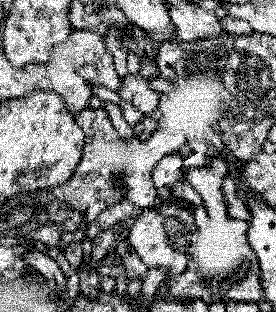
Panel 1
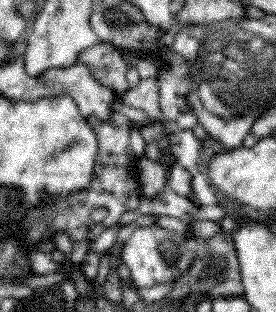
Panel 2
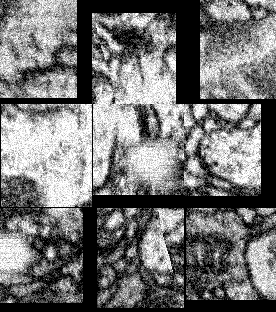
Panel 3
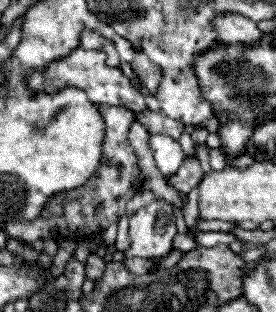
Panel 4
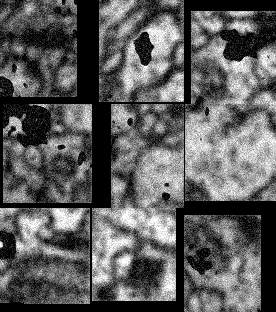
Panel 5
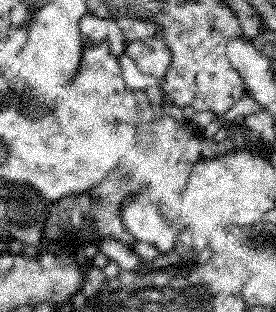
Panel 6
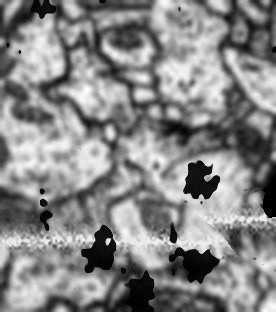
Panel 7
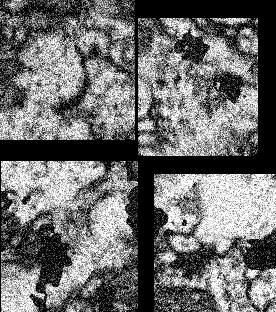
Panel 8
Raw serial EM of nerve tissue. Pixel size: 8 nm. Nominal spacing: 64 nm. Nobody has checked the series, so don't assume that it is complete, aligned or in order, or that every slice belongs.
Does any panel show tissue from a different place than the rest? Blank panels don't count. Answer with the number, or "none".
none

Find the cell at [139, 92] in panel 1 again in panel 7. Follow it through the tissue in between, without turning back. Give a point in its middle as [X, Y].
[131, 48]

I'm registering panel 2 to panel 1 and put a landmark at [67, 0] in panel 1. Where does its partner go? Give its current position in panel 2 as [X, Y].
[87, 8]

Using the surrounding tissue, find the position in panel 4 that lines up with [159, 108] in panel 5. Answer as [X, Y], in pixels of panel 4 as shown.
[222, 130]

